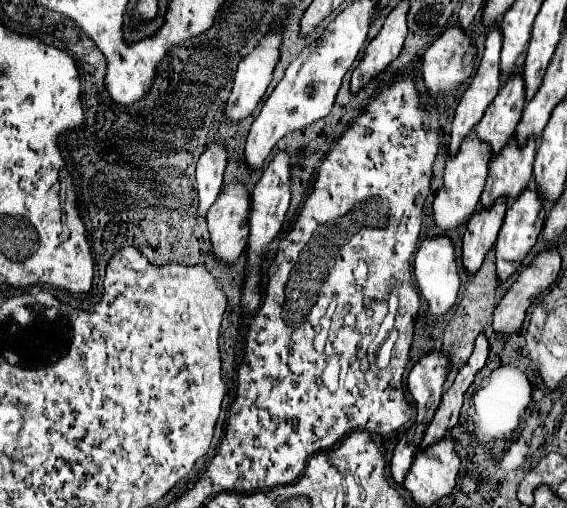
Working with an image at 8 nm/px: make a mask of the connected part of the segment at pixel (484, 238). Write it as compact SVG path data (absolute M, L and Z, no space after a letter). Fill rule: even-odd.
M497 202L493 210L477 210L467 222L463 236L463 264L469 272L477 272L485 254L497 240L499 228L503 224L507 202Z

